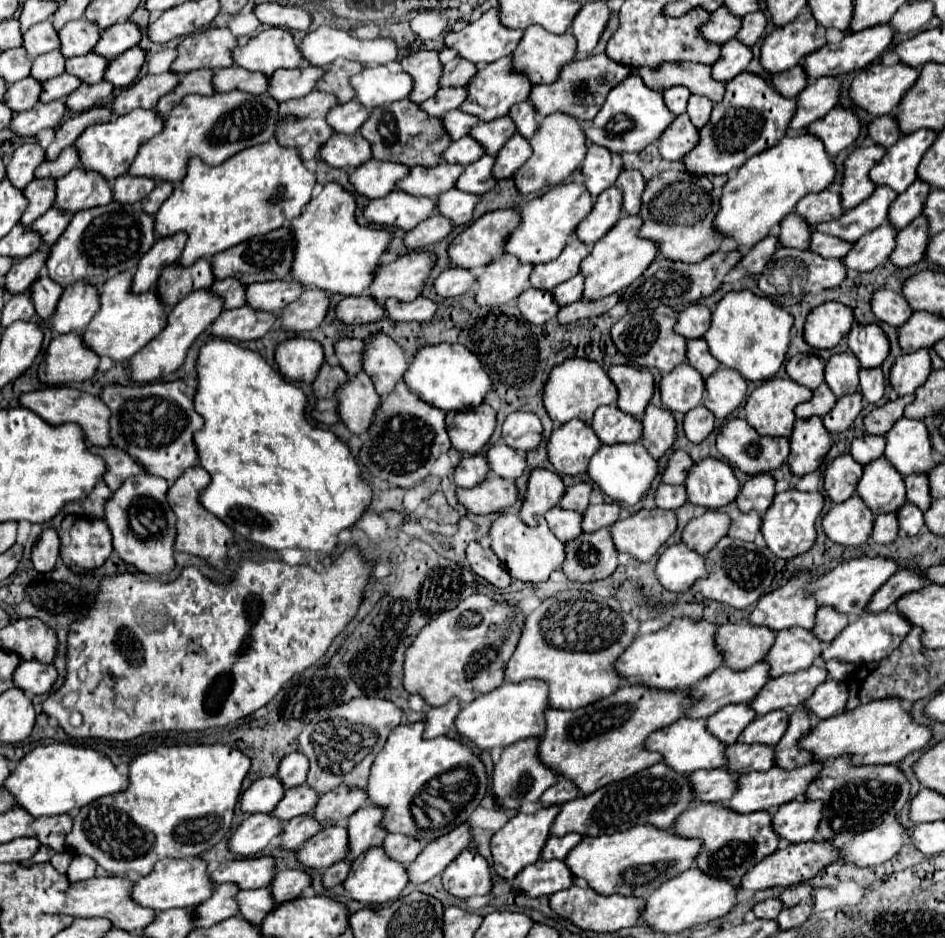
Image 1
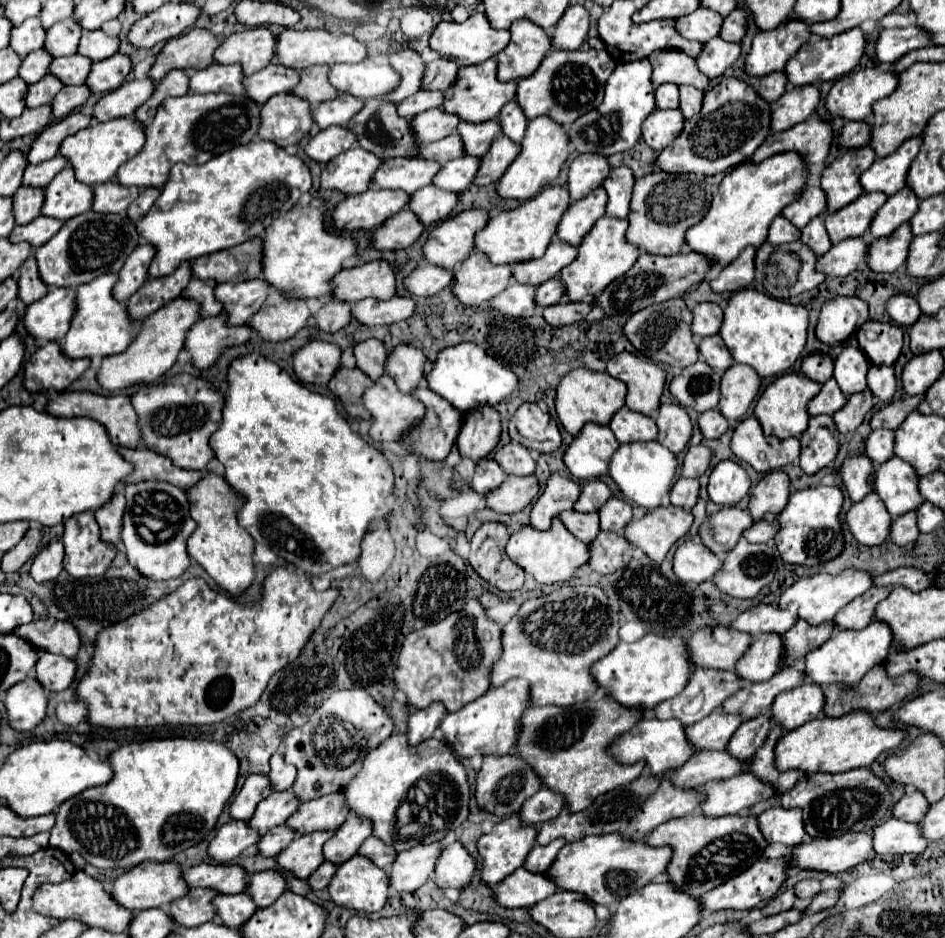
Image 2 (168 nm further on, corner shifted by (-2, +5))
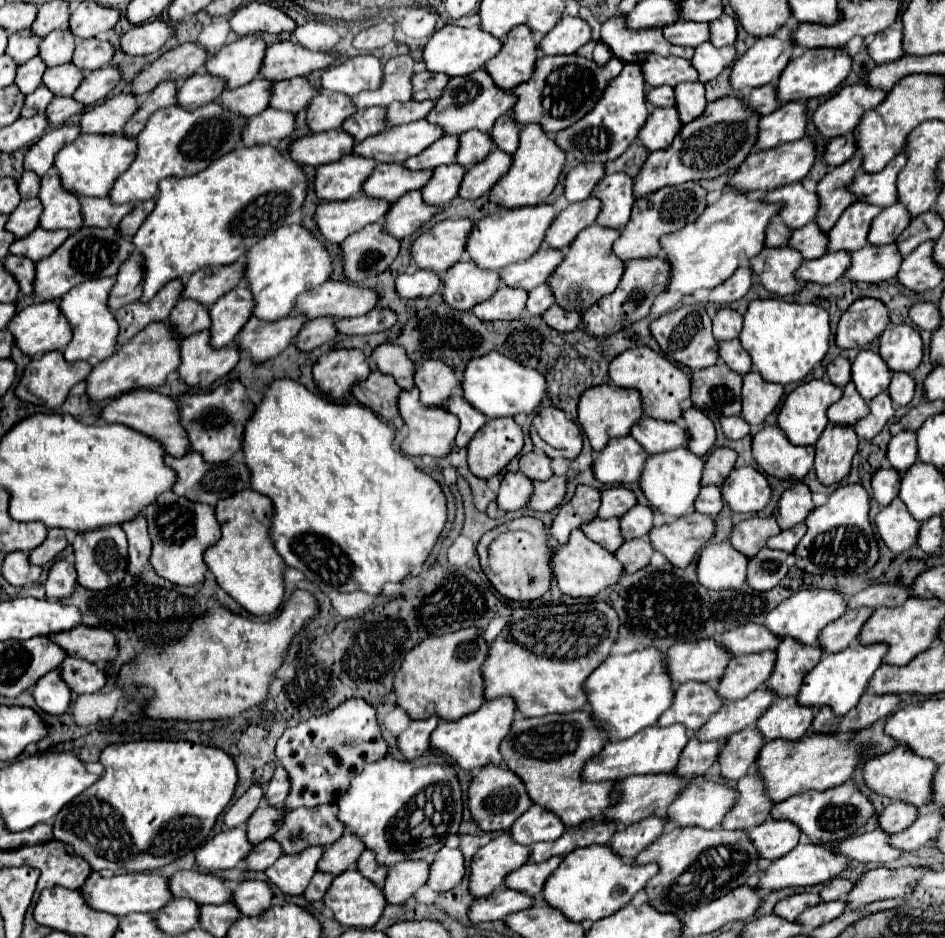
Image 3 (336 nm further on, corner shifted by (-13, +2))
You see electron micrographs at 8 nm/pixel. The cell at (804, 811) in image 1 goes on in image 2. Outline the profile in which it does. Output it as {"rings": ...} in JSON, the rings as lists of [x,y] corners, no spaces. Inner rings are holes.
{"rings":[[[782,805],[766,809],[758,817],[760,829],[770,843],[798,845],[804,839],[802,809],[784,809]]]}

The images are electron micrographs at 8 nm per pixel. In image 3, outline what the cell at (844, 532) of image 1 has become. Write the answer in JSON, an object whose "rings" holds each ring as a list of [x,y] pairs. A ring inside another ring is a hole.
{"rings":[[[895,498],[889,506],[885,506],[879,514],[877,514],[877,532],[881,536],[881,540],[893,550],[893,552],[905,552],[913,546],[917,546],[917,536],[919,536],[919,528],[921,522],[917,522],[907,506]]]}

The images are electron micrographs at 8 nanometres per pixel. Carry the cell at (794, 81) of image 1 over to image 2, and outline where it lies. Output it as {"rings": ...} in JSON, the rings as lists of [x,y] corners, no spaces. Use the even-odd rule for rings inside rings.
{"rings":[[[776,71],[776,73],[770,73],[770,75],[762,77],[760,87],[758,87],[758,93],[760,93],[766,101],[772,103],[772,101],[776,101],[778,97],[782,97],[786,89],[788,89],[786,73],[784,73],[784,71]]]}

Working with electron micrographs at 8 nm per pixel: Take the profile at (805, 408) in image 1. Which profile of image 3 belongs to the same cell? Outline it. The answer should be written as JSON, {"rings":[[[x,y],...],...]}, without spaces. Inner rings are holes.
{"rings":[[[849,382],[843,388],[843,398],[839,402],[835,402],[829,410],[829,422],[831,424],[843,424],[843,426],[853,426],[857,420],[865,418],[869,414],[869,406],[867,402],[859,396],[857,388],[853,382]]]}

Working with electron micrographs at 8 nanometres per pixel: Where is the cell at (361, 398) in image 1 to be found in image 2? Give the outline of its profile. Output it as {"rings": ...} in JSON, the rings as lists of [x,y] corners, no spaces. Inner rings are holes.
{"rings":[[[382,375],[364,391],[364,407],[372,415],[370,437],[374,441],[396,441],[408,425],[414,425],[424,415],[424,405],[412,395],[400,393],[388,375]]]}

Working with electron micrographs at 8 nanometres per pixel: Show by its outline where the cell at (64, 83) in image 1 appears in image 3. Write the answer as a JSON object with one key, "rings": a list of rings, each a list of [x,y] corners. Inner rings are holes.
{"rings":[[[39,86],[35,92],[31,92],[29,96],[25,96],[25,104],[21,108],[21,116],[23,118],[31,118],[35,114],[43,114],[47,104],[51,102],[51,92],[47,92],[47,88]]]}

